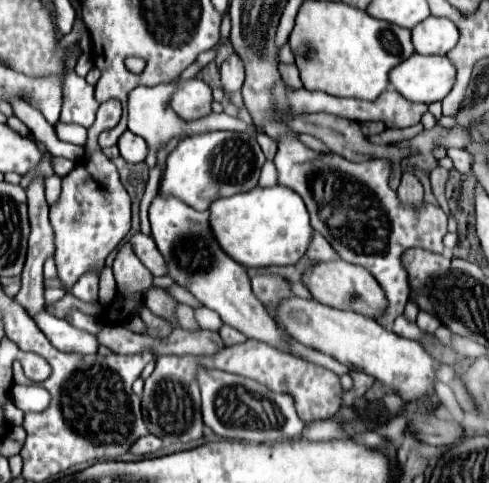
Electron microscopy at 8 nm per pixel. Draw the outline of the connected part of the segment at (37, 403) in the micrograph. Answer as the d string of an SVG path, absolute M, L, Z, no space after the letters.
M14 385L12 401L24 413L38 413L50 405L50 393L40 385Z

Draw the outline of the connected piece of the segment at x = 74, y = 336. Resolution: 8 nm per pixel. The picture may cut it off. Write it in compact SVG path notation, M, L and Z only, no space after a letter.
M46 311L34 317L40 331L50 339L50 343L66 353L80 353L80 355L94 355L98 351L98 341L92 333L84 329L76 329L66 319L56 319Z

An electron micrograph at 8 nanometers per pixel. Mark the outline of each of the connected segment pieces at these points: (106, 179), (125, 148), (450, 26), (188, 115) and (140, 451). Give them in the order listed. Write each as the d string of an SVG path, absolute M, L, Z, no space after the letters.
M108 99L100 105L94 125L88 129L88 141L84 145L84 161L76 163L72 173L62 178L60 201L50 209L52 221L60 221L60 251L58 269L60 281L68 291L78 277L88 269L102 269L108 253L130 231L130 195L120 183L116 165L98 147L98 135L104 129L112 129L122 115L118 99Z
M126 131L118 139L118 149L120 149L120 155L124 157L124 161L128 161L128 163L142 163L148 153L148 145L132 131Z
M430 15L412 29L412 45L420 55L446 55L458 37L456 25L446 17Z
M190 79L172 95L170 105L182 119L194 121L212 113L212 101L212 89L200 79Z
M144 435L140 437L132 447L130 447L130 453L134 455L148 455L148 453L156 453L158 449L162 447L162 441L154 435Z

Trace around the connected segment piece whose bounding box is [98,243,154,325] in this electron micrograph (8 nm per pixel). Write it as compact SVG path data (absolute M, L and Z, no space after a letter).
M124 243L114 259L116 297L112 305L98 317L104 325L122 325L126 319L140 317L140 307L146 293L152 287L152 275L132 251L130 243Z

